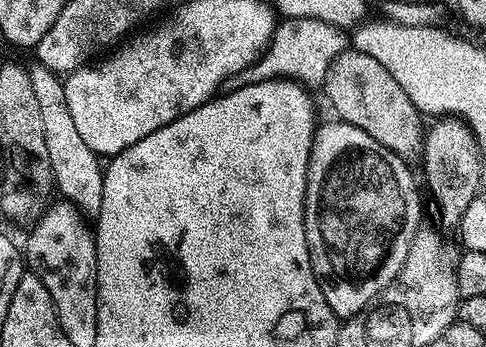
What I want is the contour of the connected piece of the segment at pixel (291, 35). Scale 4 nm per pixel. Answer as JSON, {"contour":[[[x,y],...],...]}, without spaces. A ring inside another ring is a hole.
{"contour":[[[318,18],[281,19],[272,31],[272,40],[268,47],[256,57],[248,68],[238,74],[226,78],[220,83],[220,92],[233,92],[242,86],[250,86],[254,82],[287,78],[316,90],[323,85],[326,74],[338,58],[349,47],[350,40],[345,29],[319,21]]]}

